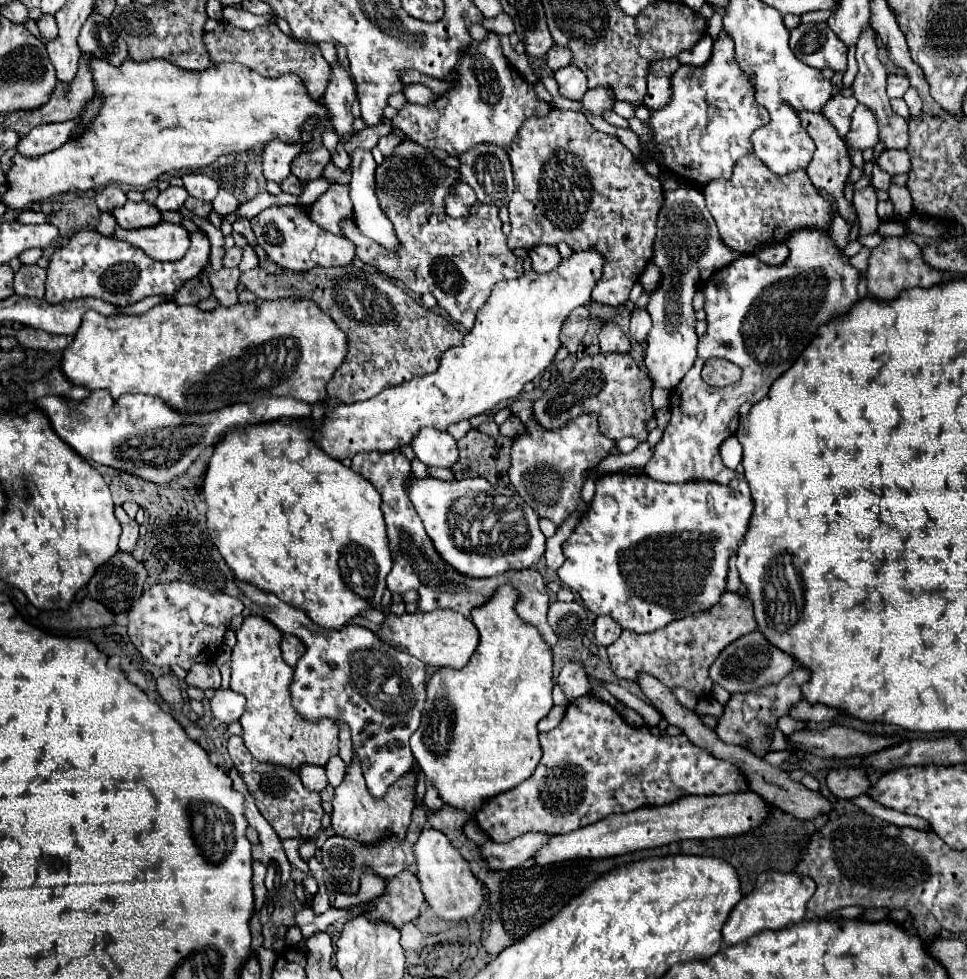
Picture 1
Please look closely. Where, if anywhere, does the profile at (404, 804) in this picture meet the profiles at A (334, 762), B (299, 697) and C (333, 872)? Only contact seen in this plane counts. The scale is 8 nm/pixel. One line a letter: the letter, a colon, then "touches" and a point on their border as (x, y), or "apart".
A: touches (342, 776)
B: touches (365, 781)
C: touches (414, 808)

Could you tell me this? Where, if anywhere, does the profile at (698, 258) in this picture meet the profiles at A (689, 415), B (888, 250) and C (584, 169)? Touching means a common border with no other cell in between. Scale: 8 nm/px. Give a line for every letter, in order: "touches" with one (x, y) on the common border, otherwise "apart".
A: touches (691, 367)
B: apart
C: touches (655, 224)

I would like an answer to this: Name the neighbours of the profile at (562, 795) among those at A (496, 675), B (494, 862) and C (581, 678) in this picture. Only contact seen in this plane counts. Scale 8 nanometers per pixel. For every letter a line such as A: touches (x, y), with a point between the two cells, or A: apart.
A: touches (520, 782)
B: touches (520, 835)
C: touches (579, 697)

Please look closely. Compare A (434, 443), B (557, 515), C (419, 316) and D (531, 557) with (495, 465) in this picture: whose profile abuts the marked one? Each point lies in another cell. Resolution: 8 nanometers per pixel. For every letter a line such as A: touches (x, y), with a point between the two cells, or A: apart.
A: touches (458, 455)
B: touches (510, 462)
C: apart
D: touches (484, 479)

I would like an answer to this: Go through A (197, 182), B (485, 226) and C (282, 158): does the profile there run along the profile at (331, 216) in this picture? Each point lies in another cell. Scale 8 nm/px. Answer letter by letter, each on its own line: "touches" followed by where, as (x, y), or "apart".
A: apart
B: touches (340, 222)
C: apart

